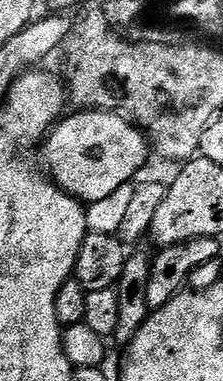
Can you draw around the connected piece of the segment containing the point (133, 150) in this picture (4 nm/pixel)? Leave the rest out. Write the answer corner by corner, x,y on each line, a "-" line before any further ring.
75,110
64,115
42,141
43,160
51,167
50,179
84,205
91,205
134,181
149,155
149,141
142,128
118,112

